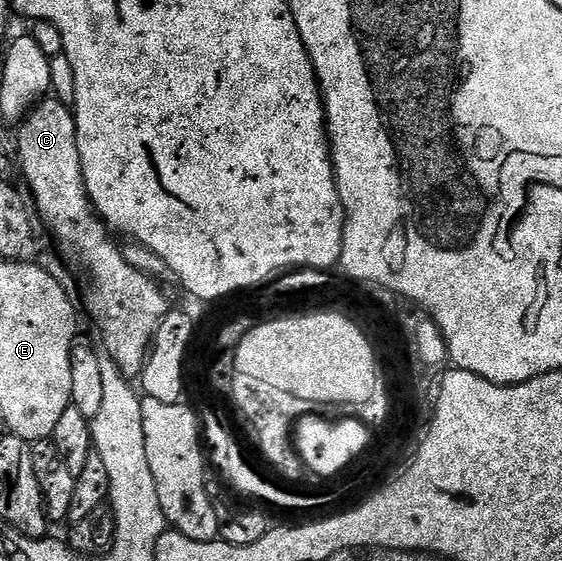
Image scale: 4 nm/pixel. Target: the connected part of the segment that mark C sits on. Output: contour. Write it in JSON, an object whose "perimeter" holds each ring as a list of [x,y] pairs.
{"perimeter":[[[56,96],[46,97],[37,103],[35,109],[20,123],[17,134],[17,154],[21,157],[21,170],[29,181],[27,187],[35,210],[49,225],[53,238],[61,242],[61,250],[73,262],[78,262],[89,273],[89,287],[85,290],[85,302],[105,337],[105,346],[111,357],[117,361],[116,368],[129,376],[137,376],[144,371],[151,353],[153,339],[161,323],[169,317],[171,307],[169,298],[161,291],[162,283],[136,270],[124,259],[122,247],[113,243],[114,235],[107,229],[106,223],[99,217],[85,185],[85,175],[81,165],[81,147],[77,137],[77,120],[72,109]]]}

